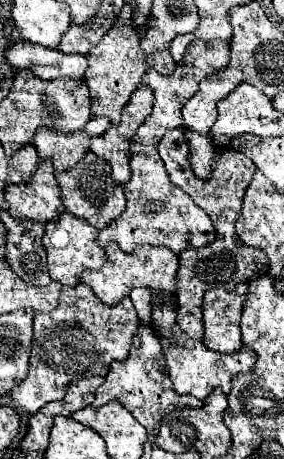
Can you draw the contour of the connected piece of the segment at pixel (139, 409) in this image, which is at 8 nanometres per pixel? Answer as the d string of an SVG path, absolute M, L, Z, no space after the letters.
M139 324L137 334L141 340L141 346L131 348L129 356L123 362L113 362L109 374L105 376L103 386L97 390L95 400L93 400L93 408L99 408L103 404L107 404L109 400L119 400L149 432L157 430L161 424L161 418L179 408L179 406L191 406L191 408L199 408L203 406L203 402L199 402L195 396L189 394L175 394L169 374L167 374L166 361L161 350L161 344L157 340L157 336L153 334L151 326L147 324Z

